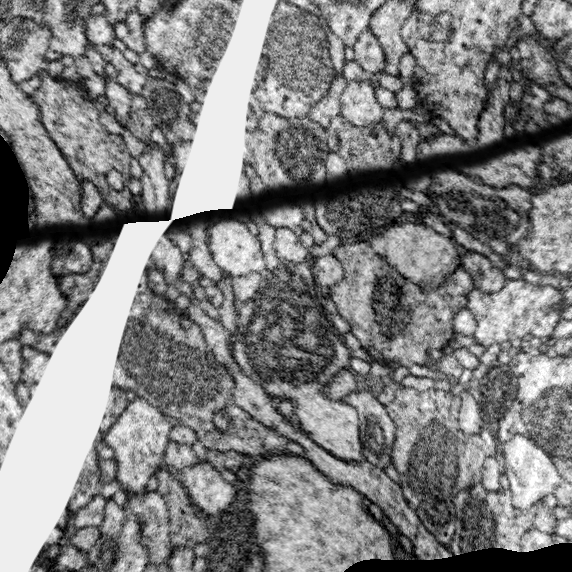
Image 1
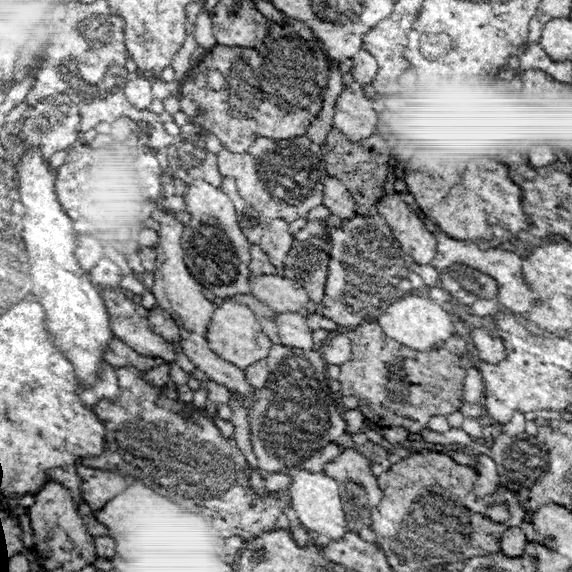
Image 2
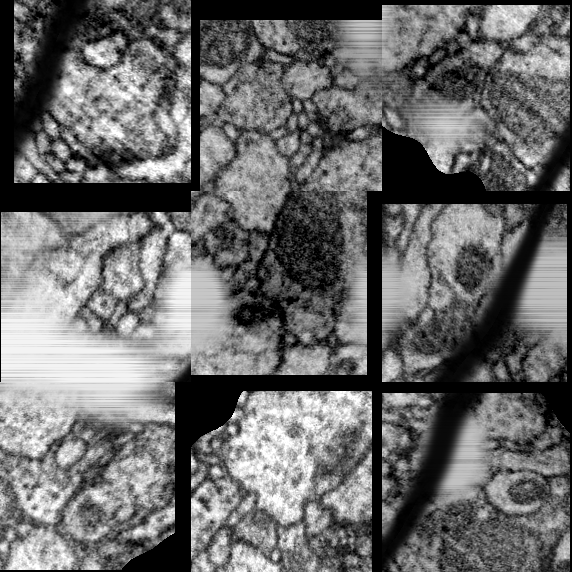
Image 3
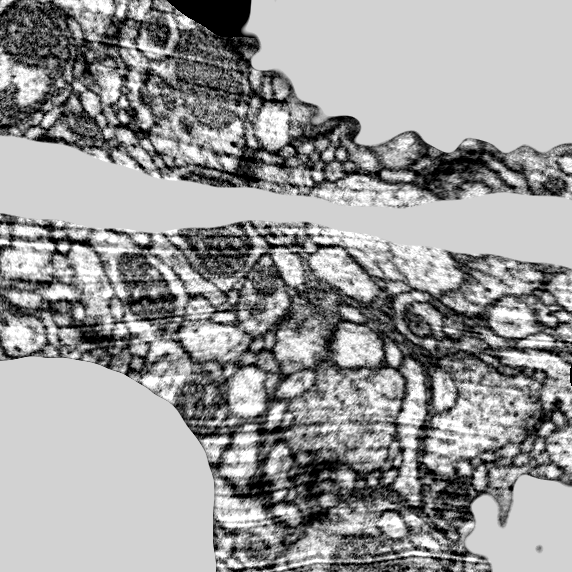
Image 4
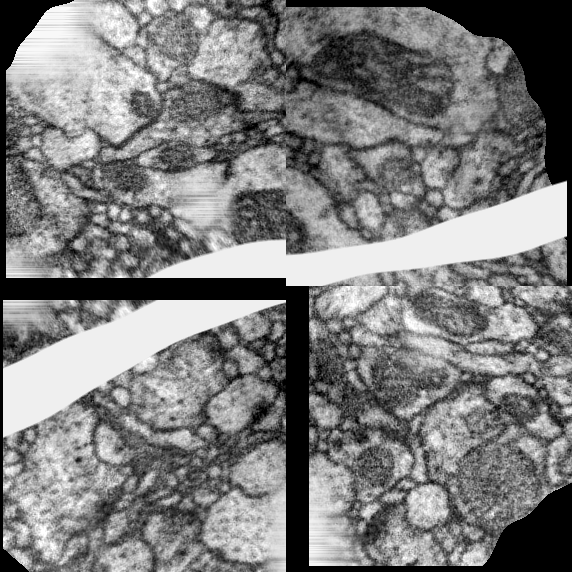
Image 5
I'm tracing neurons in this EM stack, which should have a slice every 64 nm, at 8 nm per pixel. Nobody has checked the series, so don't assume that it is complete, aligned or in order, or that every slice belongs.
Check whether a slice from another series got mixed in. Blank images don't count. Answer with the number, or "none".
none

